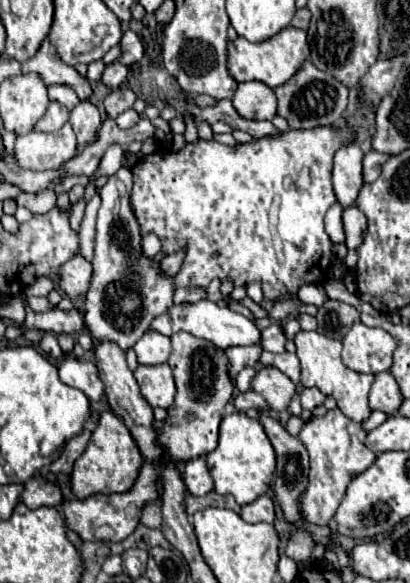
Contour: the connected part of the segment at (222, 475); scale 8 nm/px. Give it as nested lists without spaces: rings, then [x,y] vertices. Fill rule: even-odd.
[[[234,412],[222,418],[218,446],[208,454],[206,462],[214,480],[214,490],[218,494],[232,494],[240,506],[252,504],[258,496],[270,490],[270,482],[276,468],[274,448],[264,428],[258,420],[248,418],[244,412]]]

